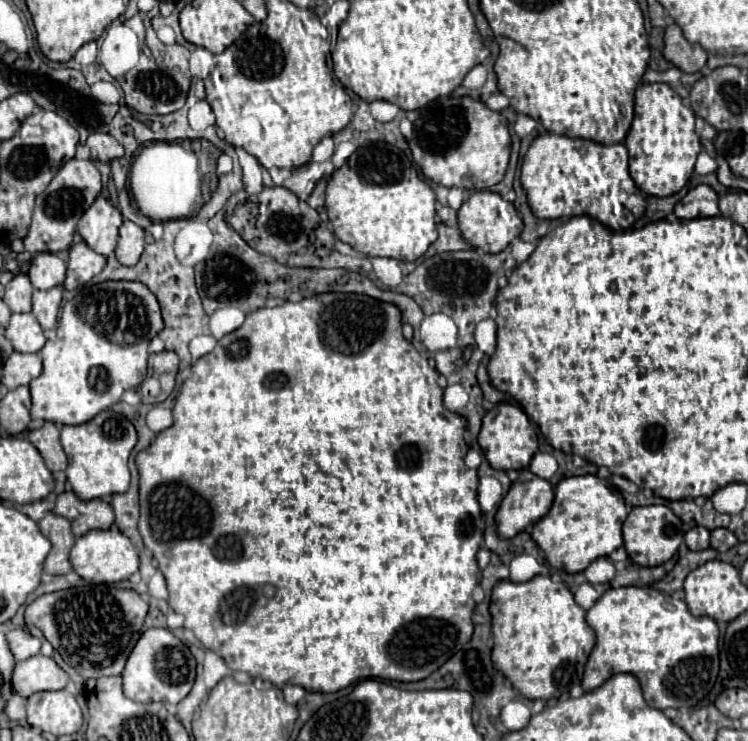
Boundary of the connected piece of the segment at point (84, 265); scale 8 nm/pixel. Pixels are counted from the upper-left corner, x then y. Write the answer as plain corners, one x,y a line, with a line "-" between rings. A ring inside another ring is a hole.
77,243
69,249
69,263
67,267
77,275
79,283
89,283
103,267
107,259
95,253
87,243

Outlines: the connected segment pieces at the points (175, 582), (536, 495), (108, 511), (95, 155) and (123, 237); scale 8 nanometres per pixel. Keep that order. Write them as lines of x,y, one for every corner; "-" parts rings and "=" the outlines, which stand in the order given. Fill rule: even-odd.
321,293
321,297
309,297
309,299
305,299
305,301
299,301
299,303
291,303
291,301
285,301
285,303
283,303
283,305
281,305
281,307
273,307
273,309
269,309
269,307
261,307
261,309
257,309
257,311
253,311
253,313
249,313
249,315
247,315
247,319
245,319
245,323
243,323
243,325
241,325
241,327
239,327
239,329
237,329
237,331
233,331
233,333
229,333
229,335
225,335
225,337
223,337
223,339
221,339
221,343
217,343
217,345
215,345
215,349
213,349
213,351
211,351
211,353
209,353
209,355
205,355
205,357
201,357
201,359
197,359
197,361
195,361
195,363
193,363
193,365
191,365
191,377
189,377
189,379
187,379
187,381
185,381
185,383
183,383
183,387
181,387
181,393
179,393
179,397
177,397
177,401
175,401
175,407
173,407
173,425
171,425
171,427
169,427
169,429
163,429
163,431
161,431
161,433
159,433
159,435
157,435
157,437
155,437
155,441
153,441
153,443
151,443
151,445
149,445
149,447
147,447
147,449
143,449
143,451
139,451
139,453
137,453
137,457
135,457
135,465
137,465
137,469
139,469
139,495
141,495
141,499
139,499
139,505
141,505
141,517
139,517
139,533
141,533
141,537
143,537
143,540
142,540
142,538
141,538
141,541
143,541
143,543
145,543
145,546
144,546
144,544
143,544
143,547
147,547
147,549
149,549
149,551
151,551
151,553
153,553
153,557
155,557
155,558
153,558
153,557
152,557
152,555
151,555
151,554
150,554
150,553
149,553
149,559
147,559
147,561
145,561
145,559
143,559
143,557
141,557
141,555
139,555
139,551
137,551
137,557
139,557
139,569
137,569
137,571
135,571
135,573
137,573
137,572
138,572
138,571
139,571
139,570
140,570
140,569
141,569
141,568
142,568
142,569
143,569
143,568
145,568
145,567
148,567
148,566
151,566
151,565
152,565
152,567
153,567
153,568
152,568
152,569
159,569
159,571
161,571
161,573
163,573
163,577
165,577
165,581
167,581
167,589
169,589
169,605
171,605
171,607
173,607
173,609
175,609
175,613
181,613
181,615
185,615
185,629
191,629
191,631
193,631
193,633
195,633
195,637
197,637
197,639
199,639
199,641
201,641
201,645
203,645
203,647
205,647
205,649
211,649
211,651
215,651
215,653
217,653
217,655
219,655
219,657
223,657
223,661
225,661
225,663
227,663
227,665
229,665
229,669
233,669
233,671
245,671
245,673
249,673
249,675
251,675
251,677
253,677
253,679
263,679
263,681
269,681
269,683
273,683
273,685
277,685
277,687
283,687
283,685
299,685
299,687
303,687
303,689
307,689
307,691
321,691
321,693
333,693
333,691
339,691
339,689
345,689
345,687
349,687
349,685
351,685
351,683
355,683
355,681
361,681
361,679
369,679
369,677
377,677
377,679
389,679
389,681
421,681
421,679
425,679
425,677
429,677
429,675
431,675
431,673
433,673
433,671
437,671
437,669
439,669
439,667
441,667
441,665
443,665
443,663
445,663
445,661
447,661
447,659
449,659
449,657
451,657
451,655
455,655
455,653
457,653
457,651
461,651
461,649
463,649
463,645
465,645
465,643
467,643
467,641
469,641
469,639
471,639
471,635
473,635
473,621
471,621
471,615
473,615
473,609
475,609
475,603
473,603
473,599
471,599
471,591
473,591
473,589
475,589
475,585
477,585
477,575
479,575
479,567
477,567
477,561
475,561
475,555
477,555
477,551
479,551
479,547
481,547
481,543
483,543
483,529
485,529
485,521
483,521
483,513
481,513
481,507
479,507
479,501
477,501
477,483
479,483
479,475
477,475
477,471
475,471
475,469
467,469
467,467
465,467
465,463
463,463
463,457
465,457
465,453
467,453
467,443
465,443
465,439
463,439
463,433
465,433
465,425
467,425
467,421
465,421
465,419
463,419
463,417
459,417
459,415
457,415
457,413
451,413
451,411
447,411
447,409
445,409
445,407
443,407
443,389
441,389
441,387
439,387
439,385
437,385
437,377
439,377
439,373
437,373
437,371
435,371
435,369
433,369
433,367
431,367
431,365
429,365
429,359
425,359
425,357
423,357
423,355
421,355
421,353
419,353
419,351
417,351
417,349
415,349
415,347
413,347
413,345
411,345
411,343
409,343
409,341
407,341
407,339
405,339
405,337
403,337
403,333
401,333
401,311
399,311
399,309
397,309
397,307
395,307
395,305
393,305
393,303
383,303
383,301
377,301
377,299
373,299
373,297
367,297
367,295
355,295
355,293
-
261,585
273,585
273,587
275,587
275,595
271,595
271,597
267,597
267,595
265,595
265,591
263,591
263,589
265,589
265,587
261,587
=
529,469
519,471
519,477
511,483
511,489
497,509
497,535
503,539
515,537
519,531
539,521
549,511
551,503
551,483
533,475
=
71,491
57,495
53,513
69,519
71,531
75,537
85,535
91,529
109,529
115,521
115,515
113,515
113,509
109,503
105,503
101,499
81,501
=
93,133
93,135
89,135
85,145
91,153
91,159
97,159
103,163
123,157
121,143
117,139
113,139
109,133
=
123,221
119,227
119,245
115,249
117,261
121,265
135,265
143,253
145,239
143,239
143,229
131,221

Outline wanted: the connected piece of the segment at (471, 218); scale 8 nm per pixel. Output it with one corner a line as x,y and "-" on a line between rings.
477,191
473,193
457,211
459,227
465,241
471,247
479,247
485,253
499,253
503,251
515,237
519,237
523,230
523,221
513,203
507,202
493,191

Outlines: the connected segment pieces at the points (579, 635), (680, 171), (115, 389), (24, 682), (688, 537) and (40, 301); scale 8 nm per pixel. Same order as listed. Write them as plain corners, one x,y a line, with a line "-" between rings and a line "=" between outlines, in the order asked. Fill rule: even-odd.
537,575
525,583
499,581
491,595
491,633
493,633
493,665
517,687
527,699
567,699
569,689
581,683
583,667
595,645
595,631
585,621
585,611
575,603
565,583
553,583
549,577
=
643,83
635,91
635,119
625,139
629,149
629,173
647,196
669,197
685,187
701,141
695,133
695,115
667,83
=
105,281
97,285
85,285
79,293
65,303
61,321
53,341
47,341
41,349
43,373
33,379
31,387
30,415
33,419
45,419
63,425
81,425
93,419
99,411
117,403
123,391
139,387
147,377
147,345
163,329
161,309
155,295
137,281
=
35,655
33,659
19,661
11,675
13,693
21,697
29,697
39,691
65,689
67,681
69,675
51,657
43,657
43,655
=
694,527
685,533
684,541
691,551
703,551
709,547
709,531
705,527
=
53,287
49,291
33,291
33,315
43,329
55,329
61,299
63,287

